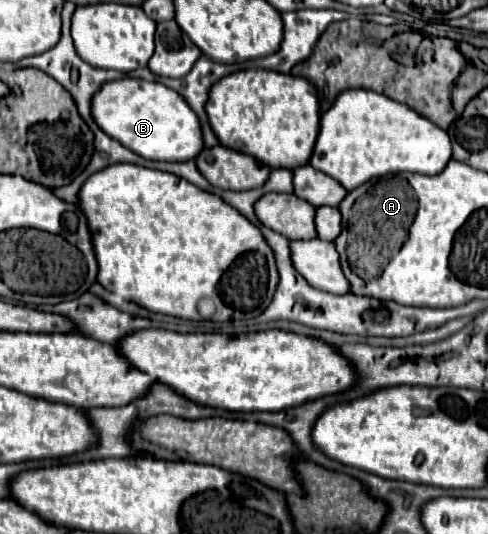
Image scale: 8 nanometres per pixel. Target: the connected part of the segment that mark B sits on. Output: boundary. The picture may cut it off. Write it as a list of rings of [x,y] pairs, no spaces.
[[[136,78],[106,82],[92,98],[92,114],[108,136],[114,136],[120,144],[148,160],[194,160],[204,146],[200,120],[194,110],[176,90],[160,82]]]

